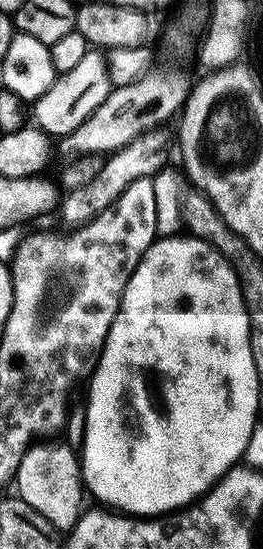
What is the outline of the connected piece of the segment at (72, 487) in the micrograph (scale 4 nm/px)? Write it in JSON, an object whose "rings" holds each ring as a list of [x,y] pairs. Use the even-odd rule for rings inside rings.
{"rings":[[[36,443],[26,450],[18,468],[16,493],[24,503],[28,503],[28,507],[32,507],[32,511],[40,511],[40,515],[44,515],[55,529],[69,531],[84,512],[82,463],[79,454],[67,444],[50,444],[54,443]]]}

